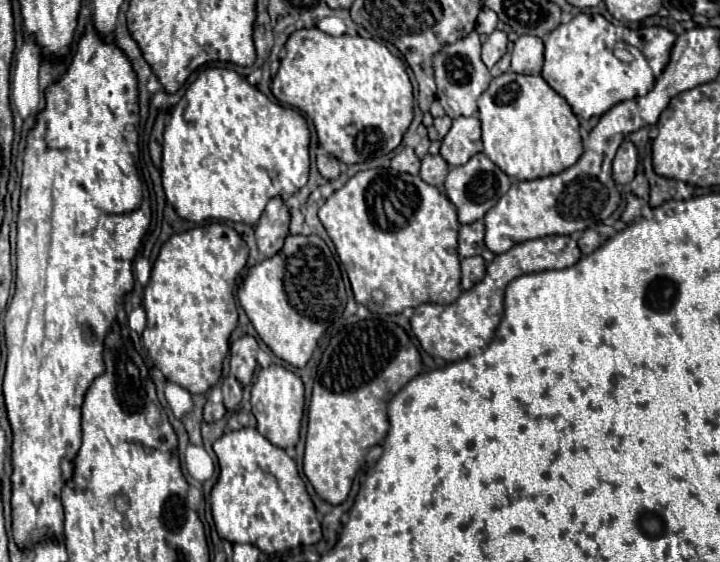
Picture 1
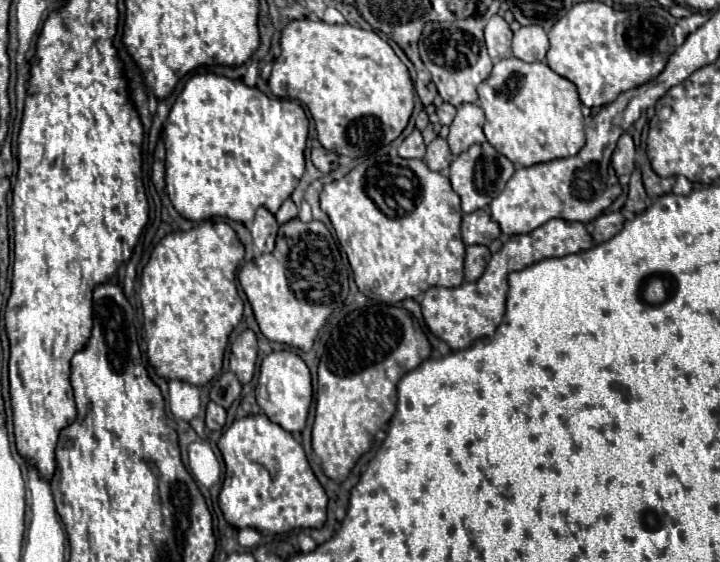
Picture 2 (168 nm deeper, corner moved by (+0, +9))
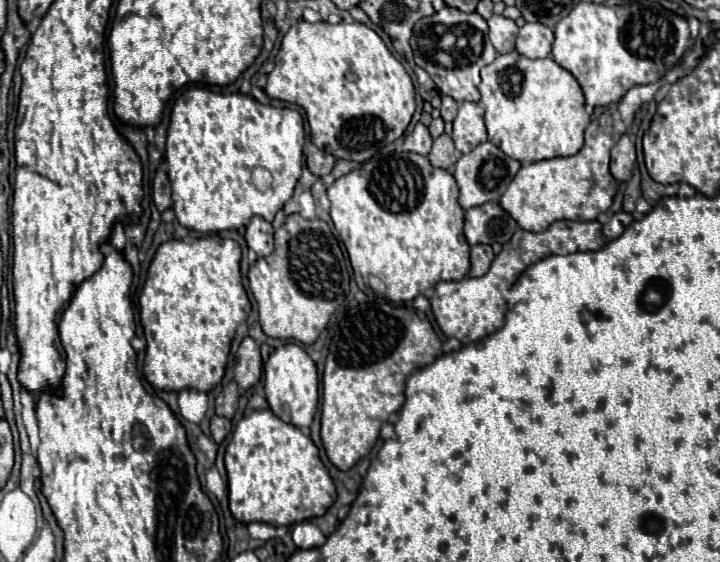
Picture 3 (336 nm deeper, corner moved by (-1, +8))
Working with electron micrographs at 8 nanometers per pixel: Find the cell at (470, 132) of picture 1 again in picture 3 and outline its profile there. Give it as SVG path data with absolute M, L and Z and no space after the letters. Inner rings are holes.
M477 102L459 104L459 114L453 120L453 142L461 154L471 152L475 146L487 140L483 122L483 108Z

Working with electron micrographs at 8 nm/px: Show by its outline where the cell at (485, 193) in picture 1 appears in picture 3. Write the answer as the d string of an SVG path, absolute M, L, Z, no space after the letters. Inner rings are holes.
M483 142L477 148L473 148L469 154L463 154L455 164L455 180L459 186L459 204L469 210L473 206L481 206L485 202L499 202L501 194L507 190L509 182L521 168L519 160L509 158L505 152L501 152L499 146L493 142Z

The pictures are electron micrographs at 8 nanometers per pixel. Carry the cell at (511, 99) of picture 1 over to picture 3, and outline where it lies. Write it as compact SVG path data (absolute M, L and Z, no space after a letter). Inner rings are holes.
M517 50L507 54L497 54L497 58L481 70L481 102L485 106L487 134L493 144L497 144L509 158L519 162L537 162L557 156L573 156L583 146L583 132L591 122L585 112L585 98L579 82L571 72L561 68L553 58L531 60L521 56Z

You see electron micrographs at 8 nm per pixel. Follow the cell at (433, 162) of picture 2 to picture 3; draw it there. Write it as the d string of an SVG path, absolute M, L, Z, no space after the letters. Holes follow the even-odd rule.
M441 134L439 138L433 140L433 148L429 152L429 162L437 168L445 168L445 170L453 170L455 162L459 160L459 152L457 148L453 146L453 140L451 136L447 134Z

